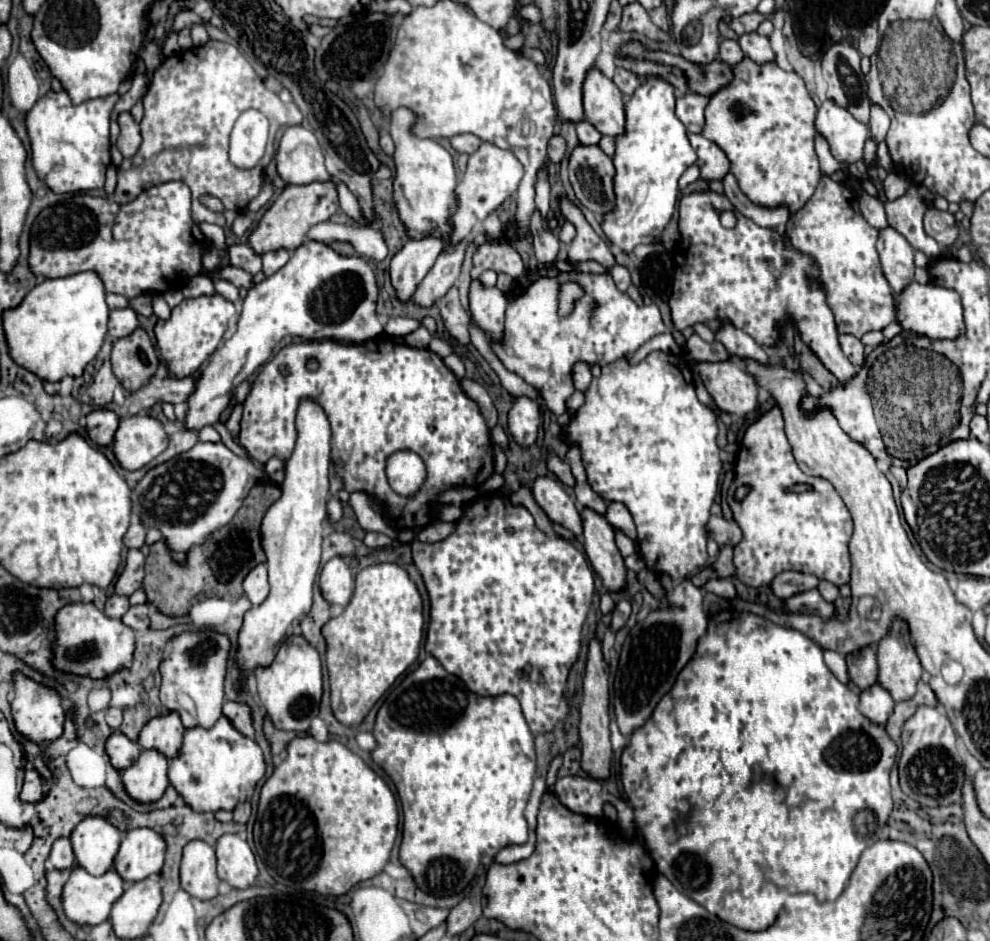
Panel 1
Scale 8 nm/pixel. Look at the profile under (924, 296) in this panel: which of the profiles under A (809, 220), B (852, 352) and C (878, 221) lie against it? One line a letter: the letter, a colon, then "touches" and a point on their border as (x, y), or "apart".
A: touches (894, 307)
B: apart
C: apart

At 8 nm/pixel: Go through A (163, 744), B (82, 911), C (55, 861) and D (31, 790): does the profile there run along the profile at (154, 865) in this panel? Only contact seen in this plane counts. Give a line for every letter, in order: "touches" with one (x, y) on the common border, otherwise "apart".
A: apart
B: touches (120, 874)
C: apart
D: apart

